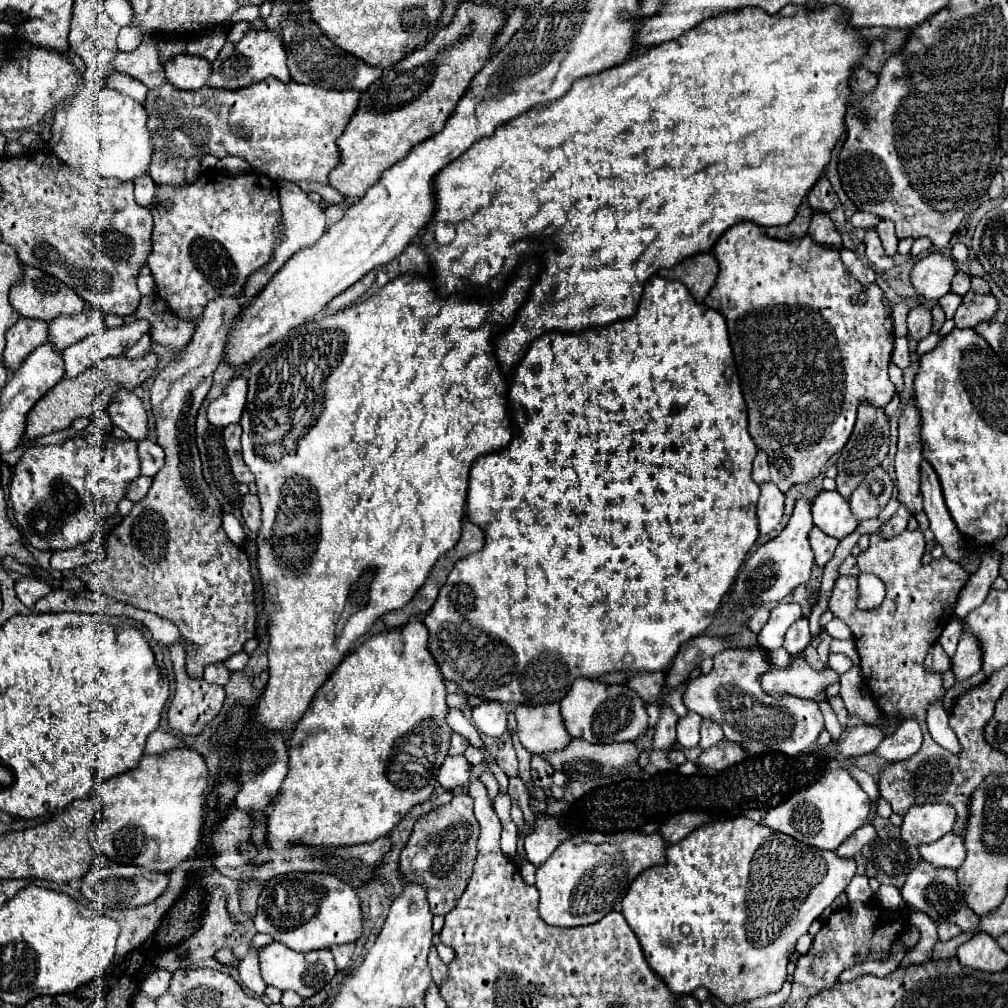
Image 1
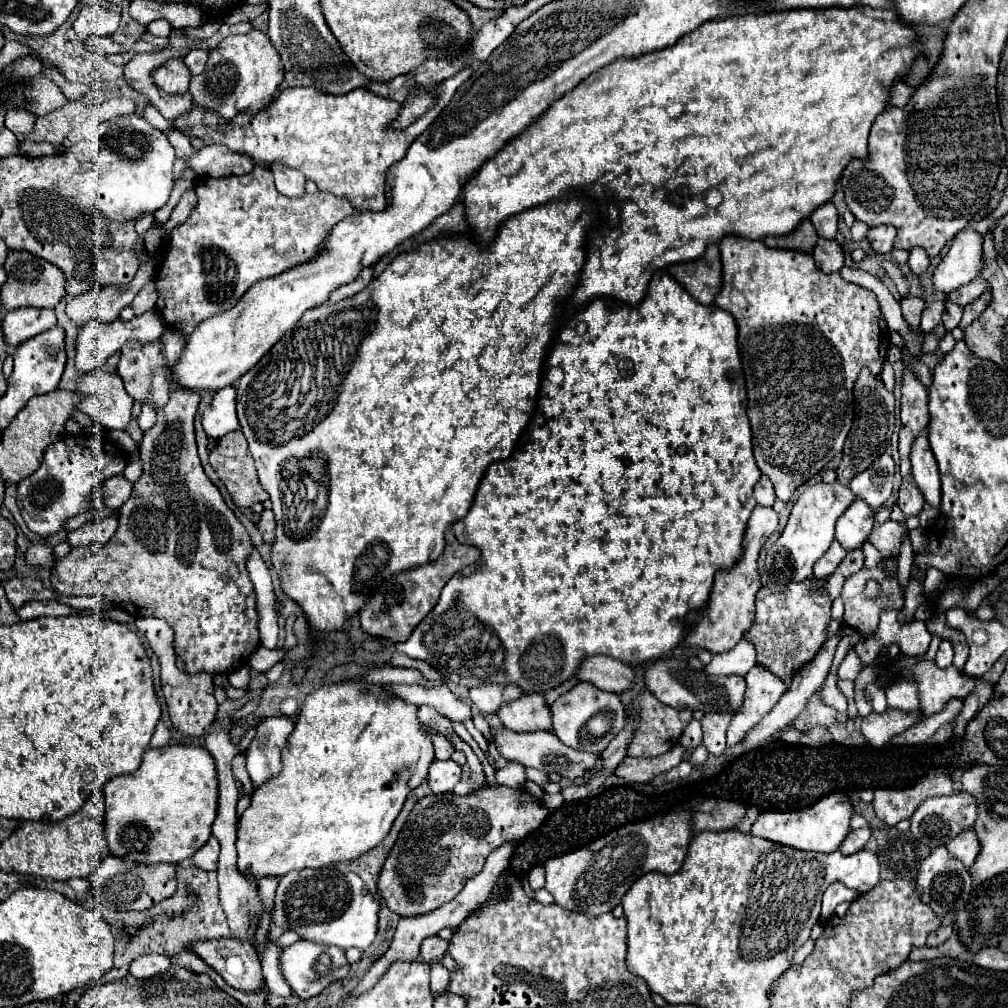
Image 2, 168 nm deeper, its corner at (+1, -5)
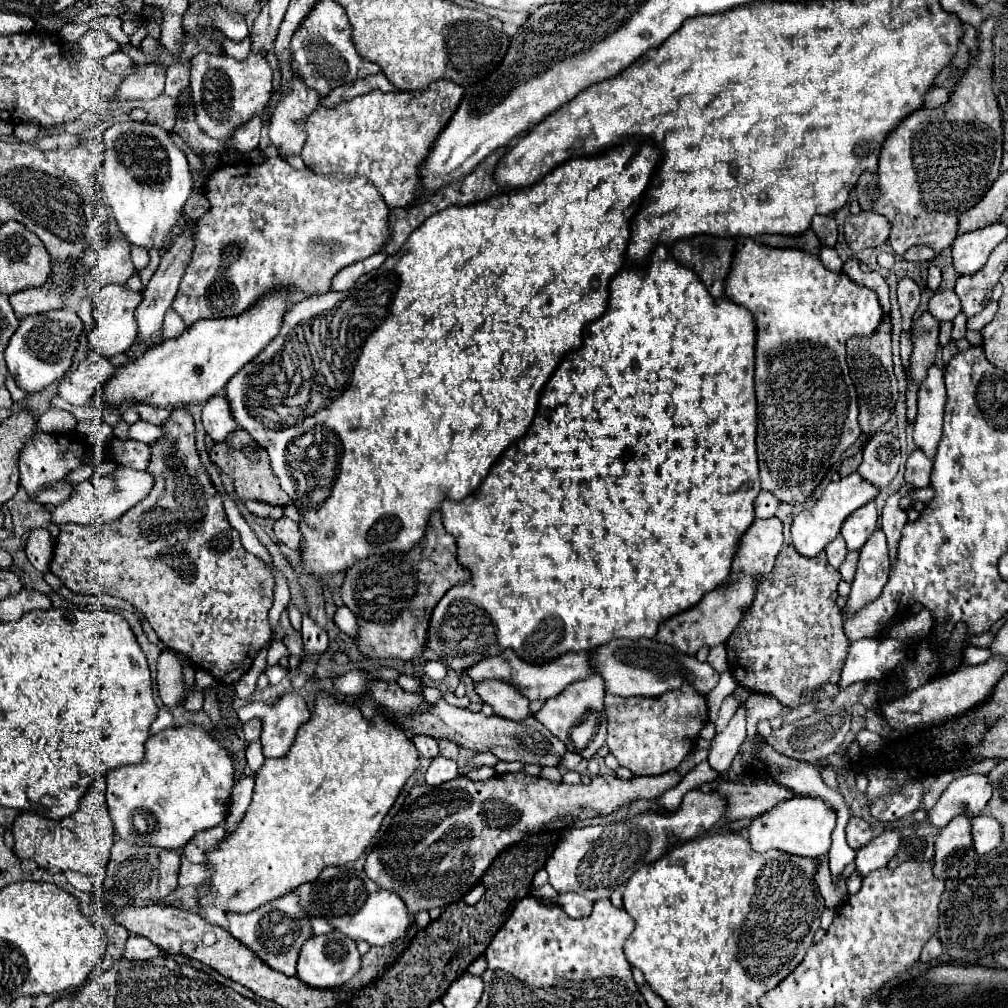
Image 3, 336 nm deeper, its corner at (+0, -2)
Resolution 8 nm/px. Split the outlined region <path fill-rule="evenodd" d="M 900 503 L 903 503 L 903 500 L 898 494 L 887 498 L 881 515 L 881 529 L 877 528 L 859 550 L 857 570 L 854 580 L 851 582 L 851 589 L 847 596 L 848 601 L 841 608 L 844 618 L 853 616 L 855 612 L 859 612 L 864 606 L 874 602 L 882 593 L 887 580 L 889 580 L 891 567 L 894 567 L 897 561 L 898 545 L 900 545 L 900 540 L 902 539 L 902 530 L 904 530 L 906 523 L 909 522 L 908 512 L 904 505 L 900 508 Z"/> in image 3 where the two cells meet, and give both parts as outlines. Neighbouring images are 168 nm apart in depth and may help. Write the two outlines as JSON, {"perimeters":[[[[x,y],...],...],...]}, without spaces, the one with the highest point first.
{"perimeters":[[[[892,495],[887,498],[881,515],[881,530],[887,538],[887,549],[891,567],[894,567],[898,556],[898,545],[902,539],[902,530],[908,521],[908,512],[900,495]]],[[[878,529],[868,537],[859,550],[857,570],[846,605],[841,608],[844,618],[853,616],[864,606],[874,602],[889,580],[891,564],[884,531]]]]}

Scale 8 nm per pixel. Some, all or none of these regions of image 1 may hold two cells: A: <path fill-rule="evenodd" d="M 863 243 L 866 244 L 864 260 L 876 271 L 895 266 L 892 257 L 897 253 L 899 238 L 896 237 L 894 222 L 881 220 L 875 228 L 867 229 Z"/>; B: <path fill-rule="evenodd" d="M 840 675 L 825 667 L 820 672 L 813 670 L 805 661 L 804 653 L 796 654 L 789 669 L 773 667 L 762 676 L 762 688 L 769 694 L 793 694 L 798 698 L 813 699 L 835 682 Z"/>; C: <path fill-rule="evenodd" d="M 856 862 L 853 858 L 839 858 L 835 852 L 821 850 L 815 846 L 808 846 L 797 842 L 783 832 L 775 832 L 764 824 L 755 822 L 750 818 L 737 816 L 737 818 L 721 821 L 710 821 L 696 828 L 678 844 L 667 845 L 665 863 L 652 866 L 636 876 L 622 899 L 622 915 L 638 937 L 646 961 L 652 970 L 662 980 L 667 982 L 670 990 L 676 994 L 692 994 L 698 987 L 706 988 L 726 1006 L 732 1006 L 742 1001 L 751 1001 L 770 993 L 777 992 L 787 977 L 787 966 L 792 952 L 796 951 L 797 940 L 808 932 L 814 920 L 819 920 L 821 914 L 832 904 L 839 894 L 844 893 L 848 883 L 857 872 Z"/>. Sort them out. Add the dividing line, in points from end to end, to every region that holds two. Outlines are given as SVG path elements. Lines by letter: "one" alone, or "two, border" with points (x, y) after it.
A: two, border (875, 227), (883, 250), (891, 257)
B: one
C: one

